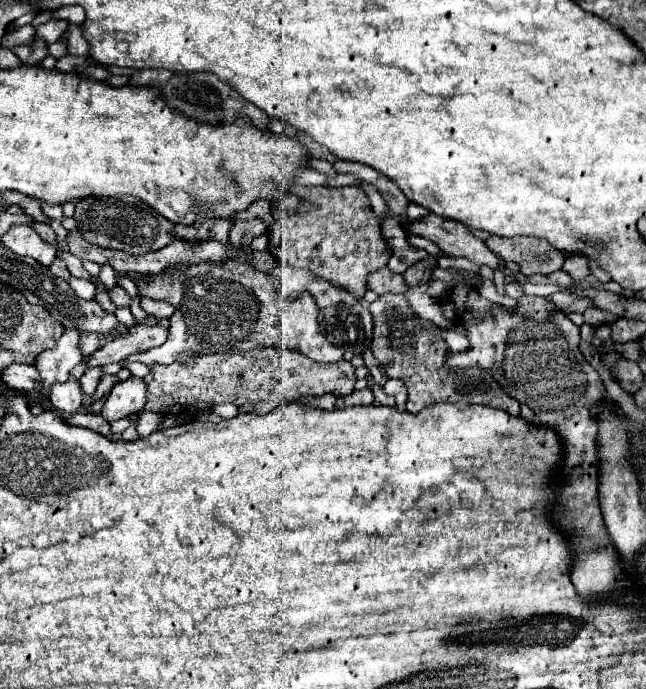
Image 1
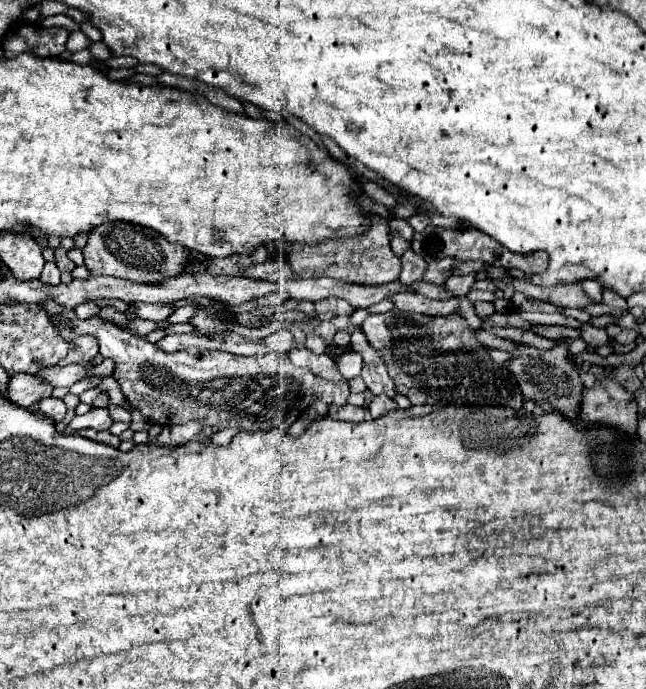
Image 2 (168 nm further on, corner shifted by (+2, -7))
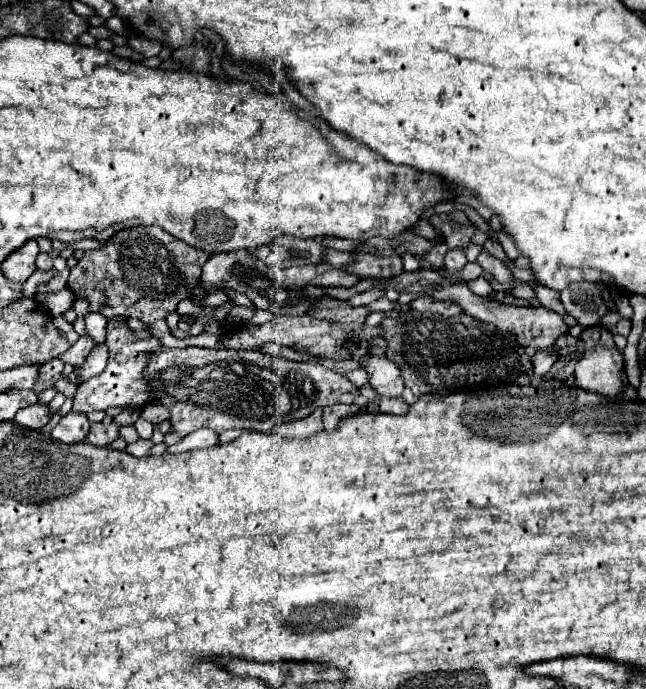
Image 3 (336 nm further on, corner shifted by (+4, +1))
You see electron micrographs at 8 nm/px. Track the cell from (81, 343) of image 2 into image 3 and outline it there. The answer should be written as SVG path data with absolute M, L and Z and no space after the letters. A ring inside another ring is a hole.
M50 360L40 368L40 376L38 376L38 382L32 386L32 390L36 394L40 394L42 390L54 386L56 380L61 378L61 373L64 368L62 360Z

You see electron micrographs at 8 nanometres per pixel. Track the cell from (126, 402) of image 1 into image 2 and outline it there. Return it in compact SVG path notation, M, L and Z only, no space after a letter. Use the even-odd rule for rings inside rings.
M92 408L88 414L76 416L68 426L70 426L70 430L80 430L80 428L108 430L112 424L114 424L114 420L110 418L110 410L108 408Z

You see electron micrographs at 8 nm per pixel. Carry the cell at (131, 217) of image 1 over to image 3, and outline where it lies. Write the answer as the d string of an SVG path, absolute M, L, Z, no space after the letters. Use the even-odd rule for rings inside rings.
M136 226L118 232L102 248L88 250L70 270L68 288L76 298L88 300L90 312L156 322L176 312L178 302L190 298L192 288L202 284L200 274L208 258L208 252L168 236L160 226Z

